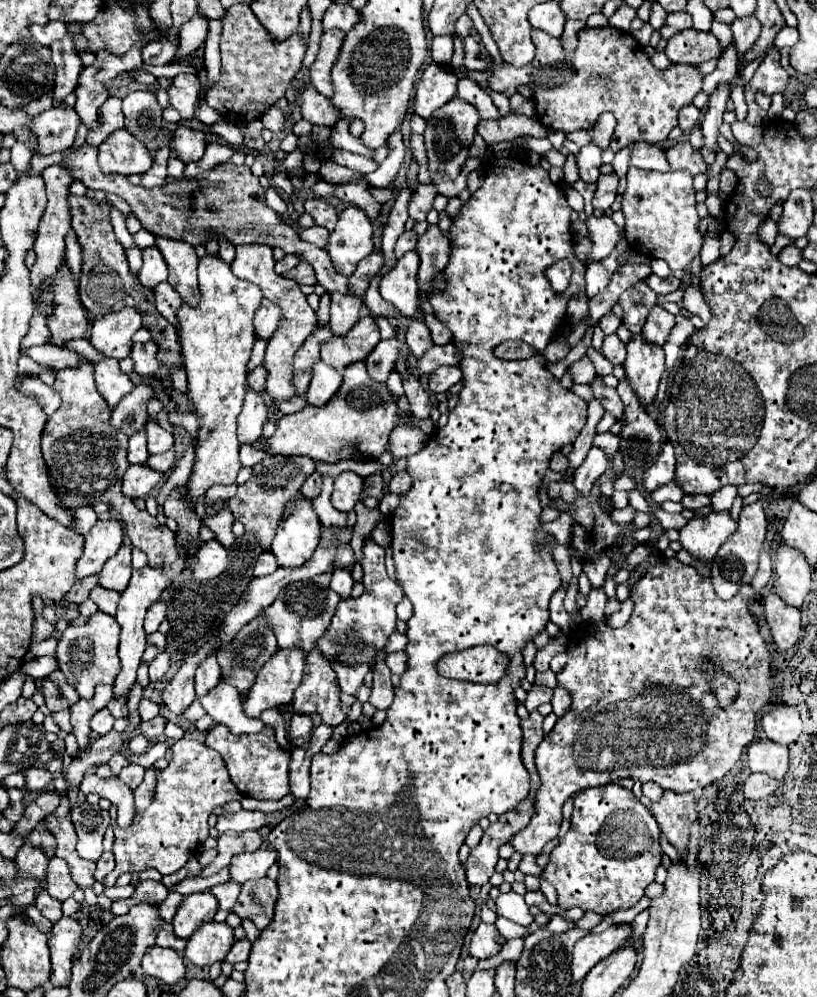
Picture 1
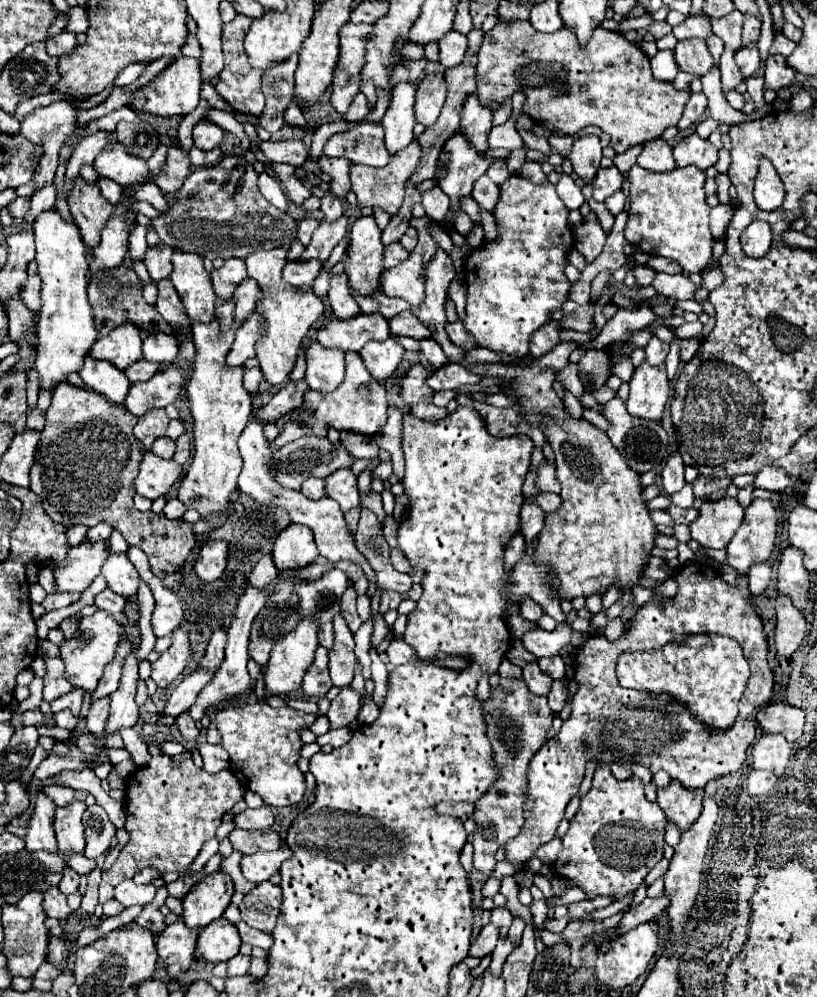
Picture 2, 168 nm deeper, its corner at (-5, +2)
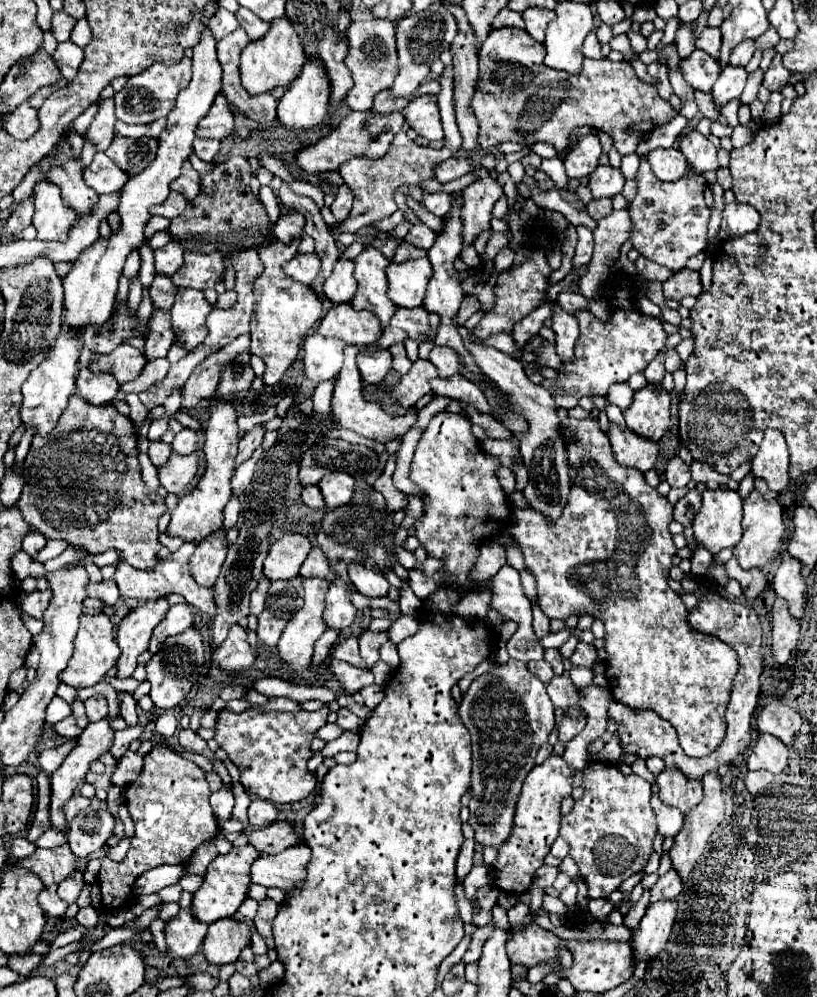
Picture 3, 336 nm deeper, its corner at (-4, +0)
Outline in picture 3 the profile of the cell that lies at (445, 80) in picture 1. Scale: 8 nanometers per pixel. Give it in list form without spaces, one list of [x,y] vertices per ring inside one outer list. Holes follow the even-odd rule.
[[[423,95],[415,101],[411,101],[403,113],[405,113],[405,121],[409,123],[409,127],[417,135],[421,135],[429,141],[441,141],[443,139],[439,107],[431,95]]]

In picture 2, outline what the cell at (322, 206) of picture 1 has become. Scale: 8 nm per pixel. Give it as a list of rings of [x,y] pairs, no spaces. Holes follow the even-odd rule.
[[[326,193],[322,199],[320,199],[320,209],[324,211],[324,219],[326,221],[336,221],[338,217],[342,217],[344,213],[344,207],[342,207],[342,201],[330,193]]]

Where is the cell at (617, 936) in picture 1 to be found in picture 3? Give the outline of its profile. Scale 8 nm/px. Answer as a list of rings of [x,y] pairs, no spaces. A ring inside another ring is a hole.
[[[669,869],[669,871],[667,871],[665,875],[661,875],[659,881],[651,887],[651,903],[655,903],[657,899],[677,899],[681,891],[683,891],[681,877],[677,875],[677,871]]]

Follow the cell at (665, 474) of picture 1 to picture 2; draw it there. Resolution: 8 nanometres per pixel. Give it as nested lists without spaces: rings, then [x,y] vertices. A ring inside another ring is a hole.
[[[674,453],[662,469],[662,489],[664,489],[666,495],[672,495],[672,493],[680,491],[684,485],[686,485],[686,481],[684,481],[684,463],[682,463],[680,453]]]

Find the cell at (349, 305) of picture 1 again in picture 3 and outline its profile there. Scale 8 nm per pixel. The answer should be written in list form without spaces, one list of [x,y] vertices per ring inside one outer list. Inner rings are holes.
[[[339,257],[339,261],[333,267],[333,273],[329,275],[329,279],[325,279],[323,285],[325,297],[339,305],[339,303],[349,303],[351,297],[357,291],[357,281],[353,277],[353,261]]]

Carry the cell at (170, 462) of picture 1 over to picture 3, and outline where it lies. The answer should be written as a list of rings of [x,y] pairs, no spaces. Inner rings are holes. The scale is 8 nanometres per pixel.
[[[183,429],[173,439],[173,451],[179,455],[189,455],[195,451],[195,447],[197,447],[197,435],[193,429]]]

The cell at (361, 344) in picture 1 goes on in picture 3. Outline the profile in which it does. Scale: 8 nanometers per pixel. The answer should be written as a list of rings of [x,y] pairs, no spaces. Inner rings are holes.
[[[349,303],[333,305],[321,319],[317,331],[327,337],[343,339],[347,345],[365,347],[381,337],[379,319],[369,311],[355,311]]]

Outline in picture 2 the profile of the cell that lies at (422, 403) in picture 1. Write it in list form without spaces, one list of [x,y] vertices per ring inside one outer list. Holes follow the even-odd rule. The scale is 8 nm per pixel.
[[[422,365],[412,367],[406,377],[402,379],[402,397],[408,405],[416,403],[432,403],[432,389],[426,385],[428,379],[428,369]]]

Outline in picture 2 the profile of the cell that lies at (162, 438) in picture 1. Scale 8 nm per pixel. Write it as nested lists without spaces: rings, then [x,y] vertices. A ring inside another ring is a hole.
[[[160,437],[152,445],[152,453],[162,457],[162,459],[172,459],[174,455],[174,441],[170,437]]]

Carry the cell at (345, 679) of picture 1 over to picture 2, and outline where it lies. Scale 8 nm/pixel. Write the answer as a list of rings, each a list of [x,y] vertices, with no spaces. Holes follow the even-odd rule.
[[[342,615],[334,617],[334,647],[330,655],[330,677],[336,687],[348,687],[354,679],[356,655],[354,655],[354,637],[344,623]]]

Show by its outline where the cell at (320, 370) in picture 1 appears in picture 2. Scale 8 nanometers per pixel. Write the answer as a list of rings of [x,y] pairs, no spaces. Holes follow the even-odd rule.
[[[312,343],[306,349],[306,381],[308,387],[320,393],[332,393],[344,379],[344,353]]]

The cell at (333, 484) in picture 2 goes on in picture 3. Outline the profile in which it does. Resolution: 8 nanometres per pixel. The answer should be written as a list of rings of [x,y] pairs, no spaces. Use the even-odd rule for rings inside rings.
[[[339,471],[327,473],[319,481],[319,489],[325,497],[327,509],[335,509],[335,507],[341,507],[341,505],[349,503],[355,487],[357,487],[357,479],[347,475],[347,473],[339,473]]]

